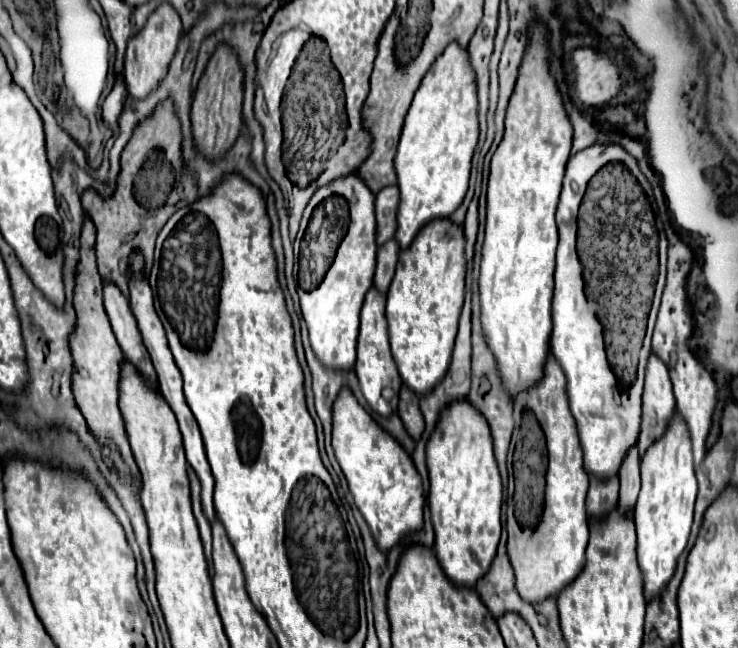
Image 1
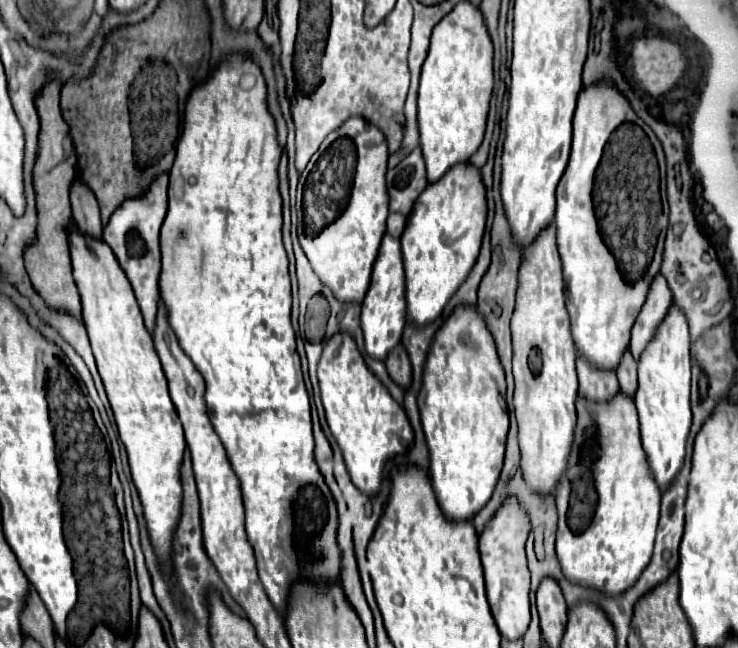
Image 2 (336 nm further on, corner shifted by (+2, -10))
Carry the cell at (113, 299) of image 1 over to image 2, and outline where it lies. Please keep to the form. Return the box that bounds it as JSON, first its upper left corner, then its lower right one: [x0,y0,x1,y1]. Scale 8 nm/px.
[70,177,102,237]

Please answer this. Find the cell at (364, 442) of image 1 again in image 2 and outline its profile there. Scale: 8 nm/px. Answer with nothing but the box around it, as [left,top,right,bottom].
[318,331,414,495]

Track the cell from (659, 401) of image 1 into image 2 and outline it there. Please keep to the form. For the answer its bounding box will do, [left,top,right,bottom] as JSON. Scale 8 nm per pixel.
[630,273,672,359]

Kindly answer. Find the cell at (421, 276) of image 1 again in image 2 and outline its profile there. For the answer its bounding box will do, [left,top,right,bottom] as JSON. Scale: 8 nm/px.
[402,163,486,325]

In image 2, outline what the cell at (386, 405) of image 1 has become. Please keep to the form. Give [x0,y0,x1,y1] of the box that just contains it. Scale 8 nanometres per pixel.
[362,233,406,359]

